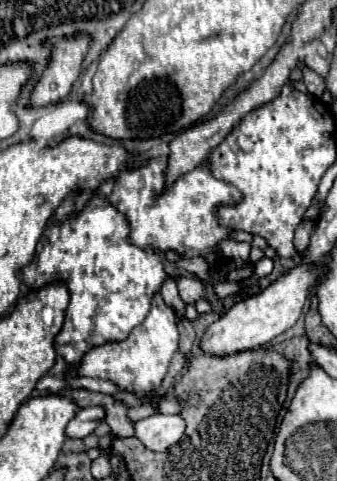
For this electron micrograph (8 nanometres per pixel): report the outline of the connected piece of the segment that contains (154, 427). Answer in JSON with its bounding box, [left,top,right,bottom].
[138,414,186,450]

